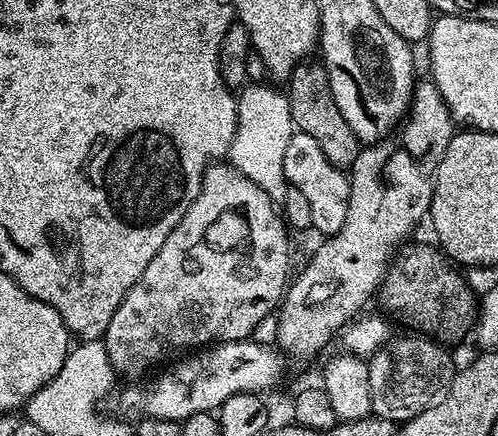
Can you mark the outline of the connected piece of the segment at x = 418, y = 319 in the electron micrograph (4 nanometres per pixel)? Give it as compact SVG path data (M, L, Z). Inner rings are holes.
M409 243L394 256L381 281L379 301L386 314L406 317L418 325L422 334L446 346L470 336L479 316L479 297L470 287L466 274L441 252L440 248Z

